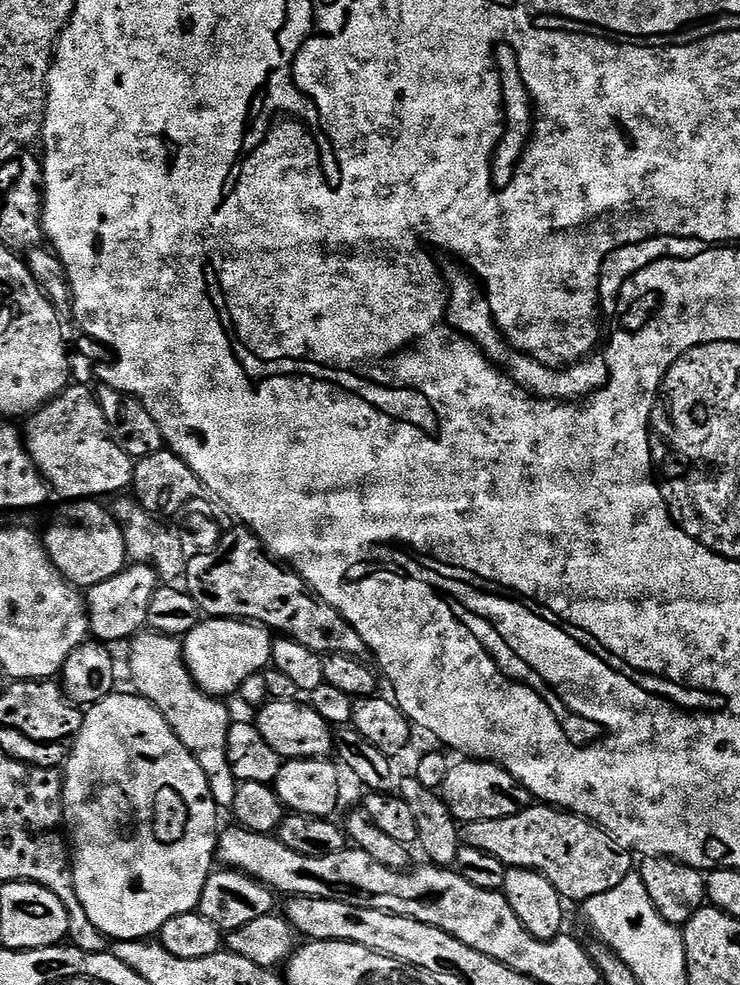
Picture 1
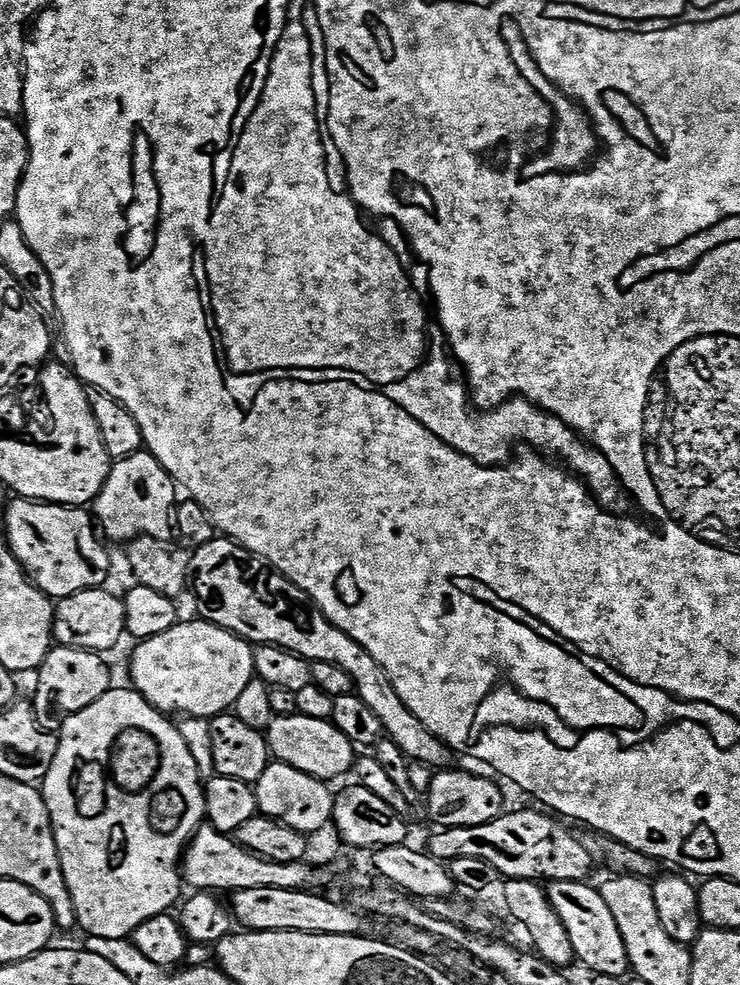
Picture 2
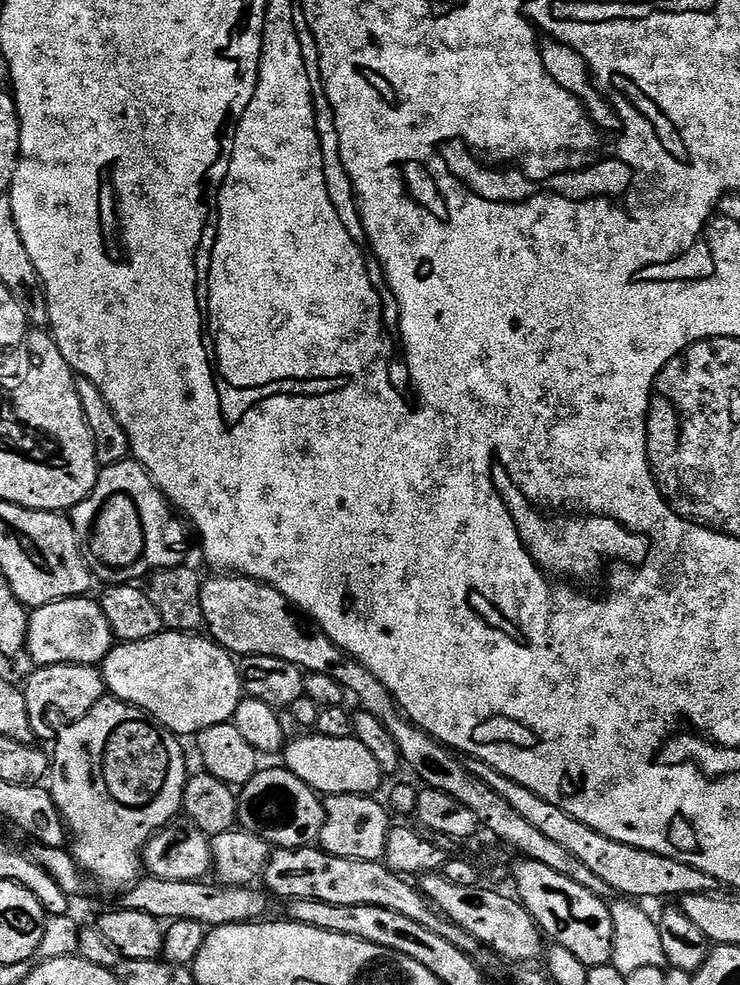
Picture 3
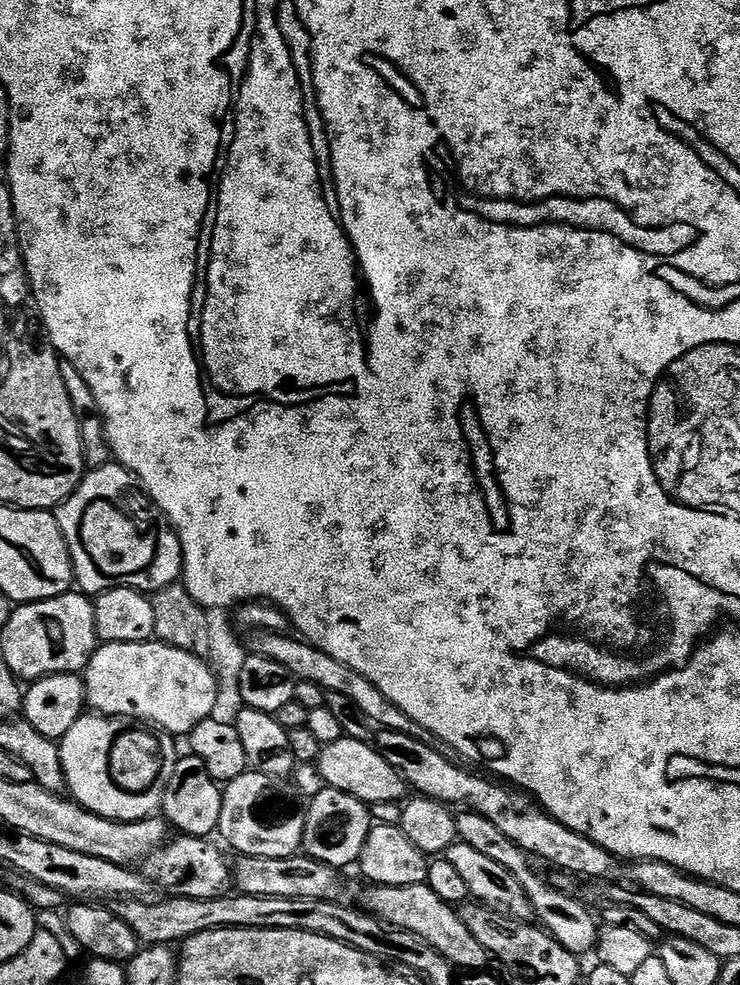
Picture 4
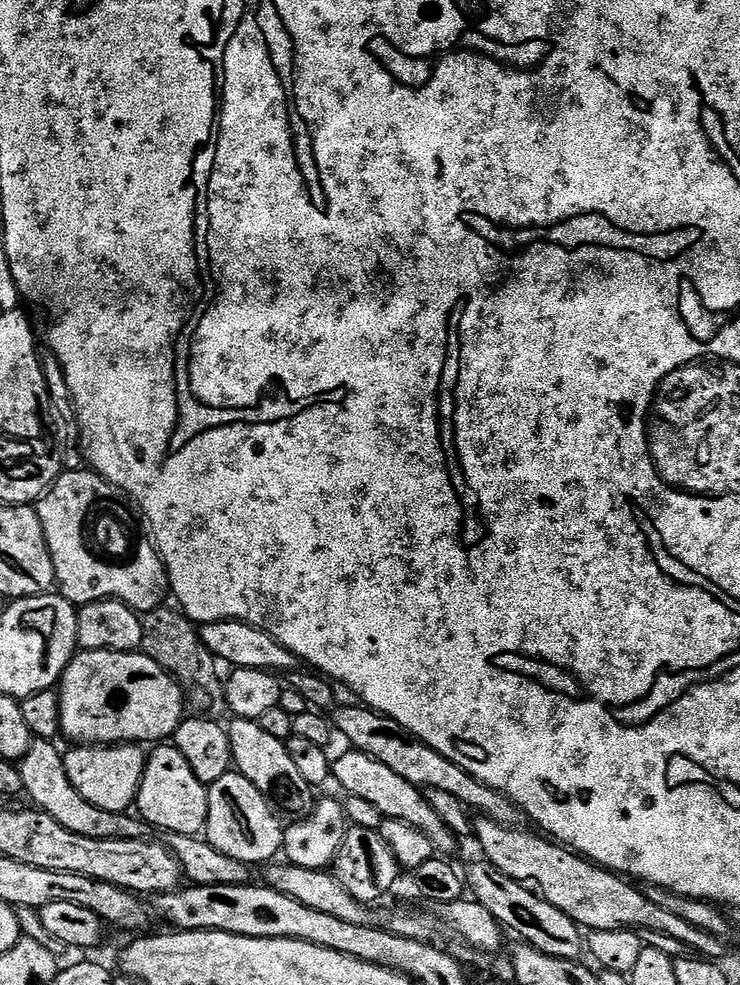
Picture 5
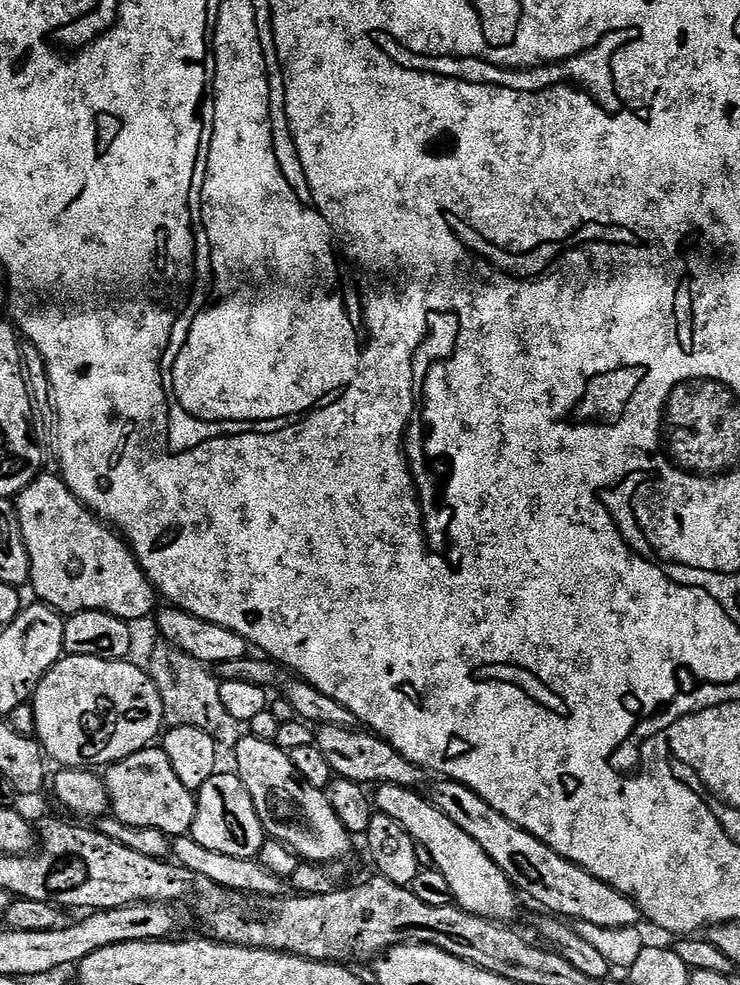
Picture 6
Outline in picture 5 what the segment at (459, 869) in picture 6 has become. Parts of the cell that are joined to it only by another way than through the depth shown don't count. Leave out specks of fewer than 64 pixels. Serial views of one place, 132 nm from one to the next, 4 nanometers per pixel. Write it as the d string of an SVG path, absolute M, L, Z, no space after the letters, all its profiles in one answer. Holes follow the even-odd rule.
M348 750L345 756L335 757L332 765L332 776L345 789L347 795L366 798L373 806L378 806L382 810L384 817L390 820L401 820L426 834L430 838L433 849L440 854L452 852L458 844L457 837L453 836L451 830L444 825L442 818L434 814L434 806L430 806L427 795L416 785L406 782L406 778L401 778L399 774L394 774L390 766L382 766L374 758L370 758L364 752Z

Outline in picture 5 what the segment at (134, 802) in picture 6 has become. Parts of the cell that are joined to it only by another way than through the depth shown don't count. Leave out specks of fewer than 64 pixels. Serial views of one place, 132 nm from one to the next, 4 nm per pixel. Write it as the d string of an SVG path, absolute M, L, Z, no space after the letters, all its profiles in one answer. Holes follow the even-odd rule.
M156 746L152 750L142 774L134 805L139 819L153 829L164 828L165 833L177 832L187 836L200 836L208 826L207 787L198 782L198 774L190 770L190 762L182 758L182 754L175 746Z

